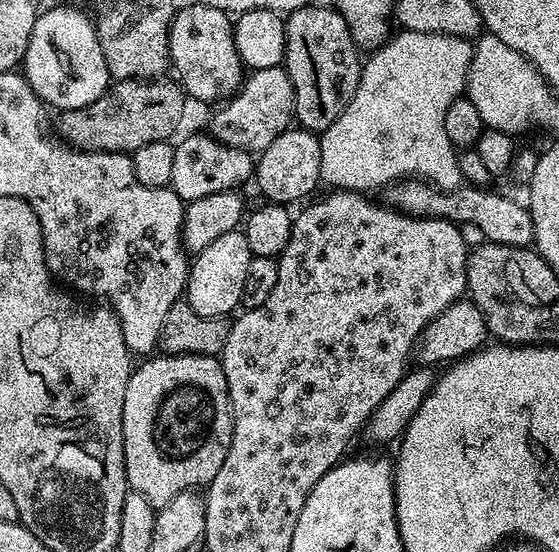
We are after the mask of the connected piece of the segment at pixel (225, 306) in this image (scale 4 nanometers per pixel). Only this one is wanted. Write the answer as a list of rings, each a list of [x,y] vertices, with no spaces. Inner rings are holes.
[[[237,228],[218,237],[191,259],[186,301],[192,305],[194,312],[198,312],[198,316],[222,318],[231,315],[231,310],[240,306],[242,284],[246,280],[246,268],[252,257],[243,229]]]

